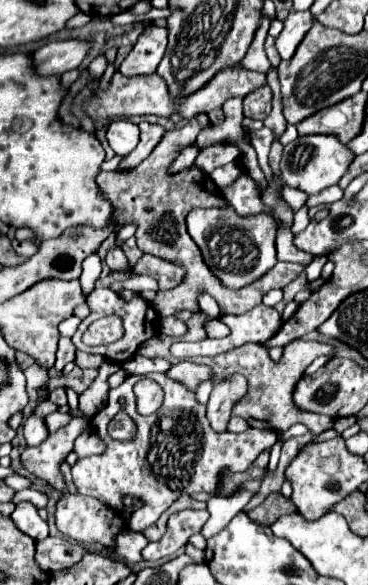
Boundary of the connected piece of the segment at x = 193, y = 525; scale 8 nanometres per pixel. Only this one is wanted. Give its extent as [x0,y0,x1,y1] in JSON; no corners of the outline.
[141,510,209,562]

